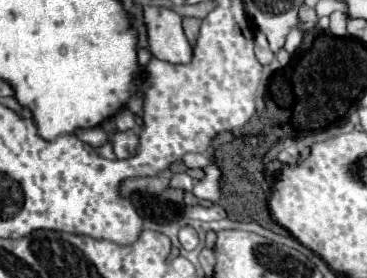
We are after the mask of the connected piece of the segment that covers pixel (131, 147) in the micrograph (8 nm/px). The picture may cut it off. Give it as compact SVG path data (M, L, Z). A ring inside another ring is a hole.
M113 131L111 143L117 159L127 159L135 155L139 149L139 137L133 131Z

